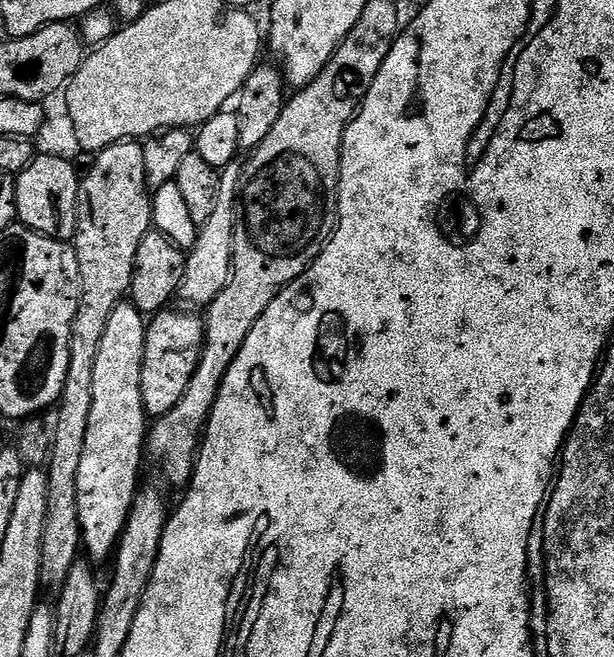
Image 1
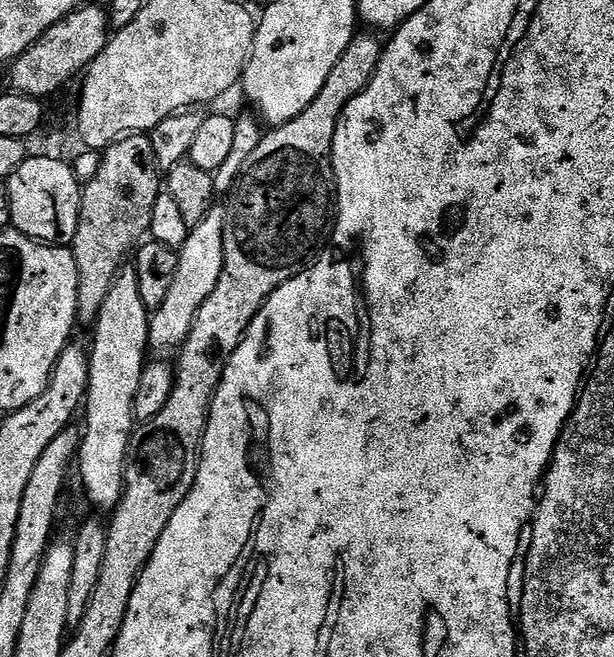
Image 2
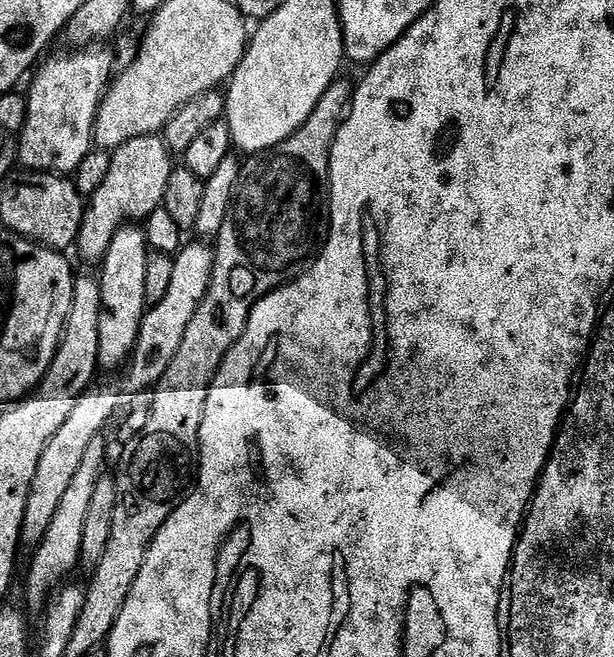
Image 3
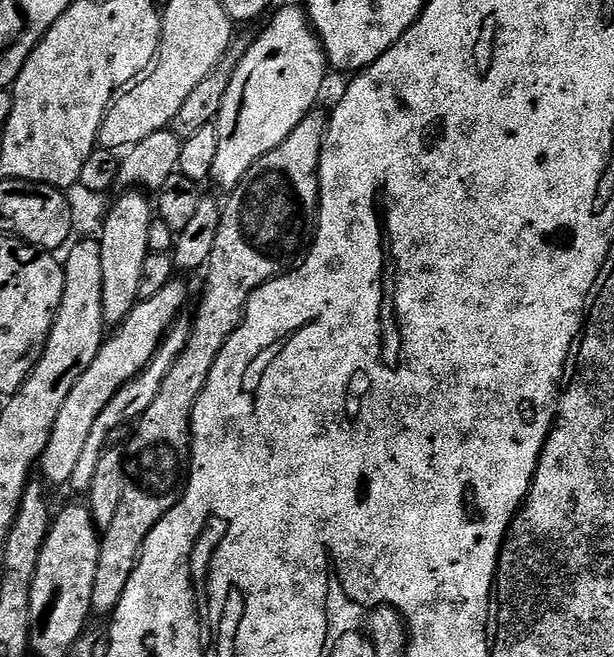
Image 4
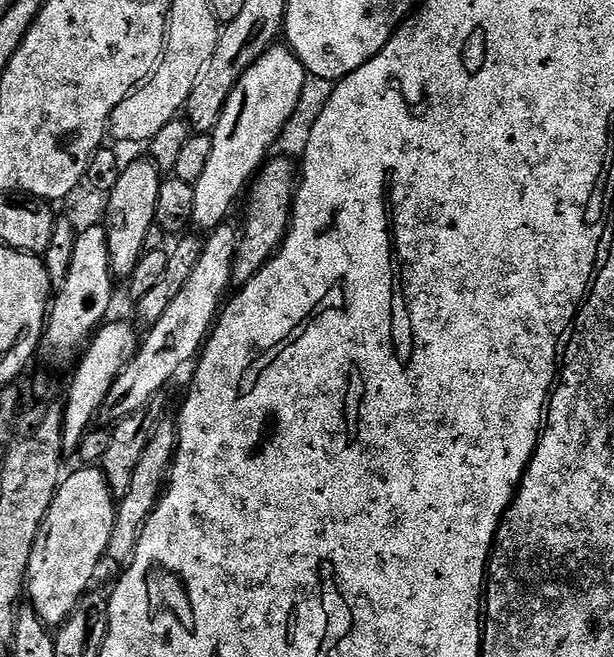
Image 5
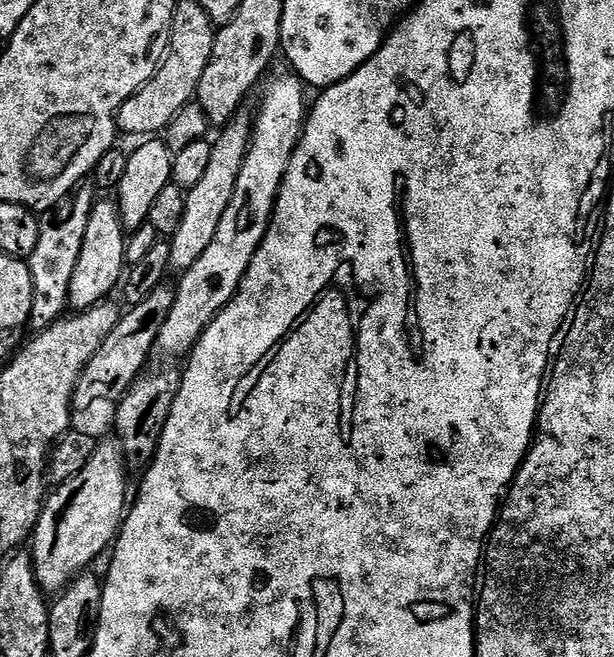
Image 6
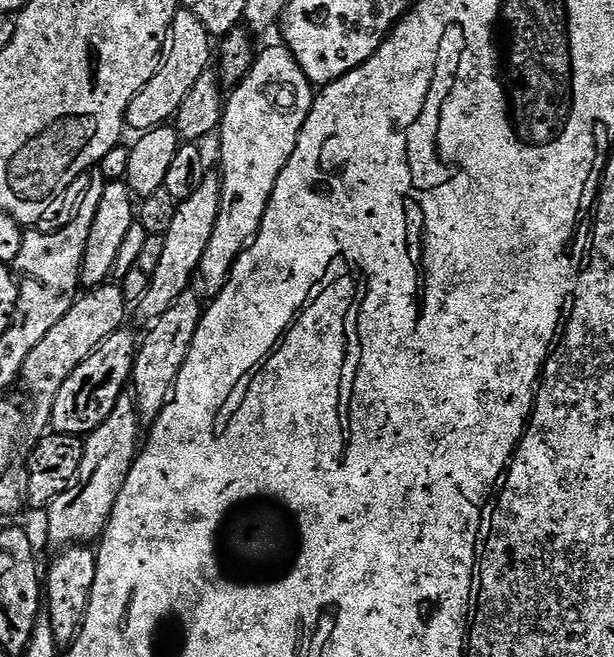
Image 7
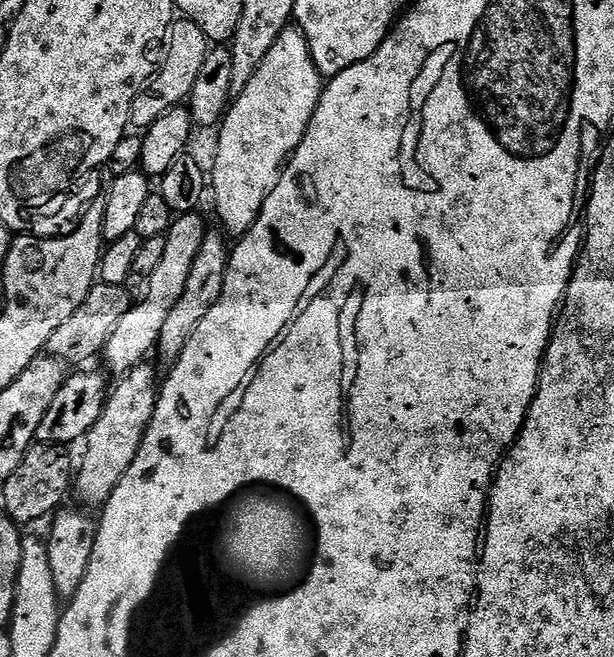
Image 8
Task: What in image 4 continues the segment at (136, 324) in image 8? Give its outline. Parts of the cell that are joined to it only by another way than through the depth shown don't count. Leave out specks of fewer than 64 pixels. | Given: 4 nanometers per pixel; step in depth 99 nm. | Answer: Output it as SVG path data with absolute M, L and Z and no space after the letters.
M300 6L278 8L271 13L272 21L261 30L260 37L245 47L244 57L230 78L226 98L222 98L222 106L214 121L218 134L218 155L214 157L211 183L223 190L237 188L240 179L248 173L250 166L254 166L254 162L258 162L258 158L262 158L262 154L270 154L274 146L282 146L282 142L290 138L298 122L302 122L302 118L317 107L316 99L324 88L324 75L330 72L328 59L324 57L324 46L308 23L307 11Z

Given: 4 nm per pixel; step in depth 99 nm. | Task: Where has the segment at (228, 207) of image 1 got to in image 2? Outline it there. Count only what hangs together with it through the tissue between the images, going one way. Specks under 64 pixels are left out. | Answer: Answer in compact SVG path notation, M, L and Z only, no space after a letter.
M212 207L206 218L191 228L186 242L178 249L178 274L174 274L170 294L166 294L166 302L151 313L148 322L148 346L153 353L179 349L190 334L198 310L202 310L202 302L214 294L214 286L218 286L218 278L222 278L224 213L223 207Z

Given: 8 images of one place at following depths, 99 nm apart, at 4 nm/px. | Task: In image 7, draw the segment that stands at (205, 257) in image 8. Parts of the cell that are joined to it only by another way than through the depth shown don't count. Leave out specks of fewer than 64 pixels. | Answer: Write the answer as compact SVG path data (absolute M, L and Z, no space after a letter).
M192 286L184 291L178 298L178 302L174 302L174 306L166 310L166 314L158 317L149 327L152 329L139 341L130 388L136 398L136 412L140 416L141 425L155 424L172 398L172 391L178 382L178 374L182 374L182 366L192 349L194 334L198 330L200 320L204 317L206 300L203 300L205 297L199 291L197 292Z

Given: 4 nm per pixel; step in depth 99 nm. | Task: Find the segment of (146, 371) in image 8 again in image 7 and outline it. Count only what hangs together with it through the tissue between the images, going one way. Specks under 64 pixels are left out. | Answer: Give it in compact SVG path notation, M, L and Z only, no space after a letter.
M123 394L110 416L86 436L85 454L75 484L46 508L50 543L59 546L88 544L99 541L104 535L104 527L112 517L114 502L118 502L118 494L136 461L140 431L142 425L136 412L135 395Z

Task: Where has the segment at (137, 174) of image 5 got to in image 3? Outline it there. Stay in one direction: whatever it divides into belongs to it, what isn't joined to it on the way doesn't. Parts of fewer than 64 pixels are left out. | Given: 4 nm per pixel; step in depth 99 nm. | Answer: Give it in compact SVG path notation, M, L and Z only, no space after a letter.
M129 222L118 230L118 234L114 234L114 240L110 242L99 265L98 358L101 369L119 369L131 357L137 332L146 311L146 262L149 251L143 227Z

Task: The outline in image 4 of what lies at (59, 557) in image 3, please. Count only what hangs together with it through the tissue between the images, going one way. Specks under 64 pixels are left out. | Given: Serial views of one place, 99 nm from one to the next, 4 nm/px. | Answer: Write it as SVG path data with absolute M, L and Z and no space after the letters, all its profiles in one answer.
M187 315L177 316L174 323L168 327L164 341L158 346L154 358L150 358L150 362L144 369L133 380L126 382L126 386L122 386L122 390L118 390L118 394L114 394L114 398L110 398L106 410L102 410L102 414L98 414L98 418L90 430L90 435L86 438L86 446L82 450L82 455L78 457L78 466L72 475L71 491L87 494L90 490L90 481L94 479L98 458L102 458L105 448L108 447L107 438L110 435L110 430L125 427L128 424L127 420L135 421L148 409L150 402L154 402L154 398L158 398L158 390L162 390L162 382L166 382L166 374L170 374L170 366L174 366L174 362L178 362L178 354L182 354L182 350L186 348L186 342L190 340L191 329L192 322Z

